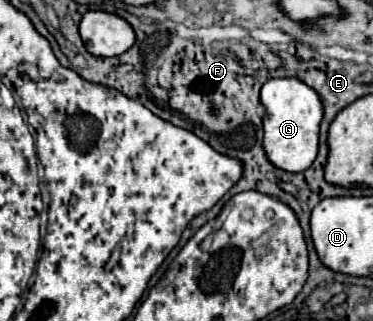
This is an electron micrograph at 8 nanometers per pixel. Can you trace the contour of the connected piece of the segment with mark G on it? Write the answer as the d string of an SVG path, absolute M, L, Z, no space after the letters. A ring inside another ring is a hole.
M268 79L260 89L260 103L266 113L262 117L264 139L262 147L274 167L290 173L300 173L312 165L318 153L318 125L322 121L322 103L314 89L300 79Z

